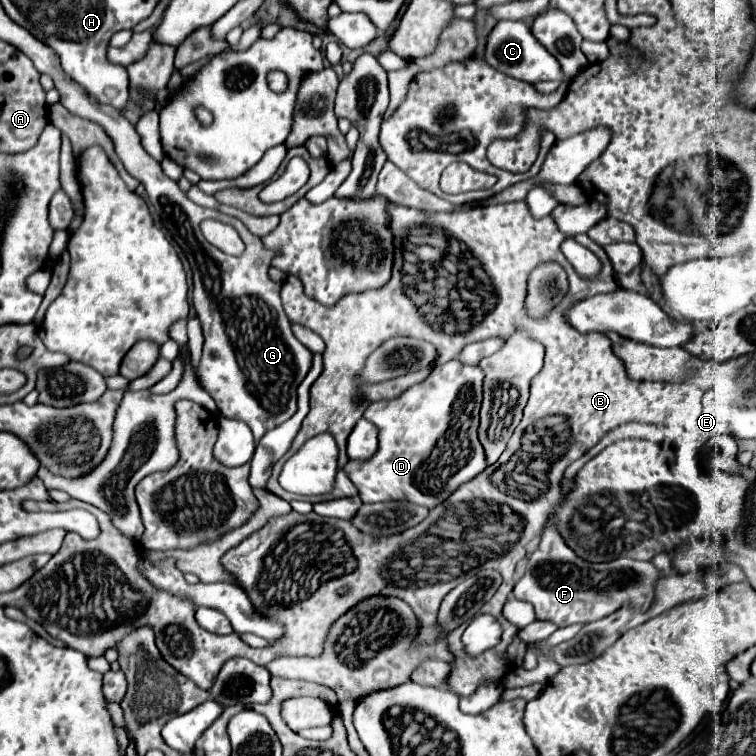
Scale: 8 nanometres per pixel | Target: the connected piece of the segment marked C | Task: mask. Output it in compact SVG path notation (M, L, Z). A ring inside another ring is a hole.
M500 20L488 36L484 60L492 68L496 68L496 70L500 70L500 72L504 72L512 78L524 80L528 84L536 84L536 82L542 82L542 80L566 82L566 76L562 74L562 68L558 66L558 60L546 48L542 48L542 44L538 44L538 40L532 36L530 26L526 22Z

